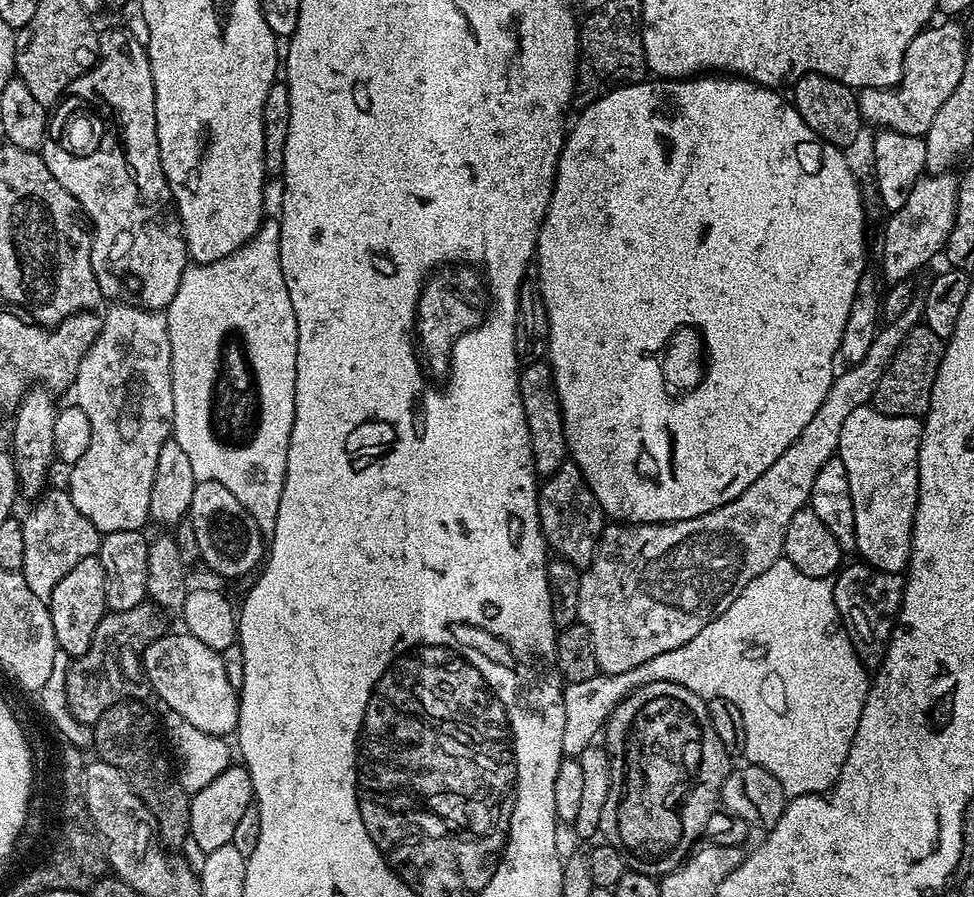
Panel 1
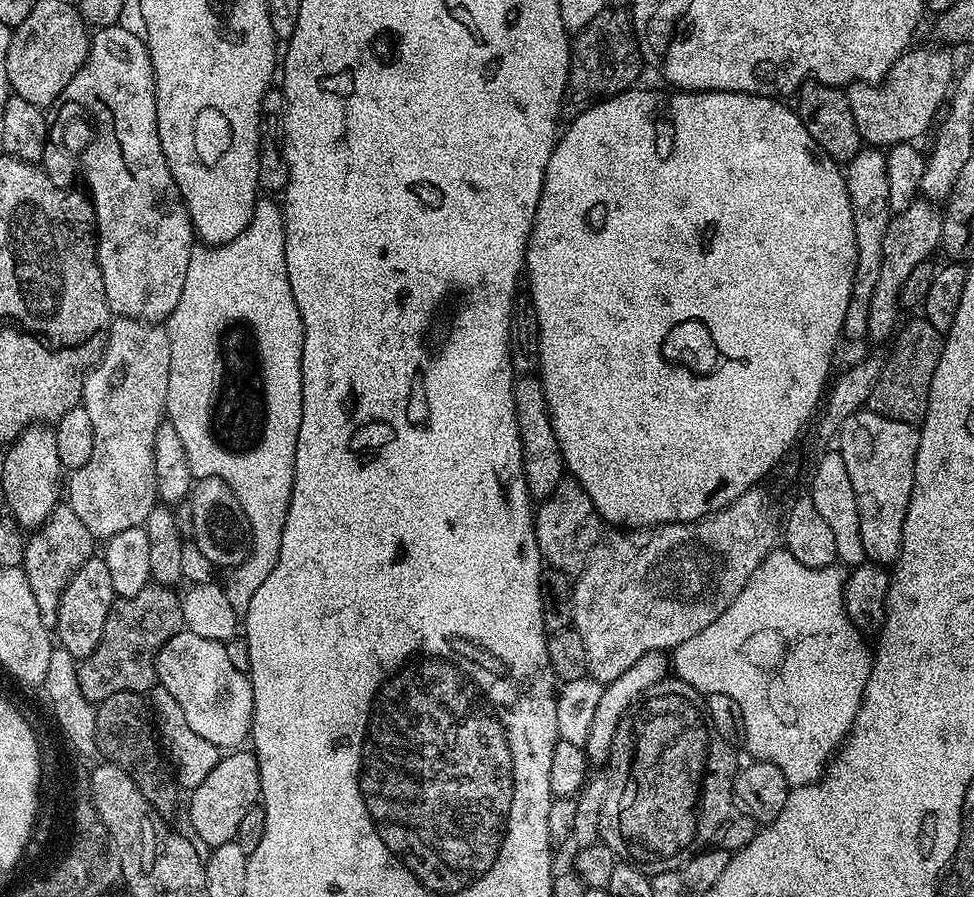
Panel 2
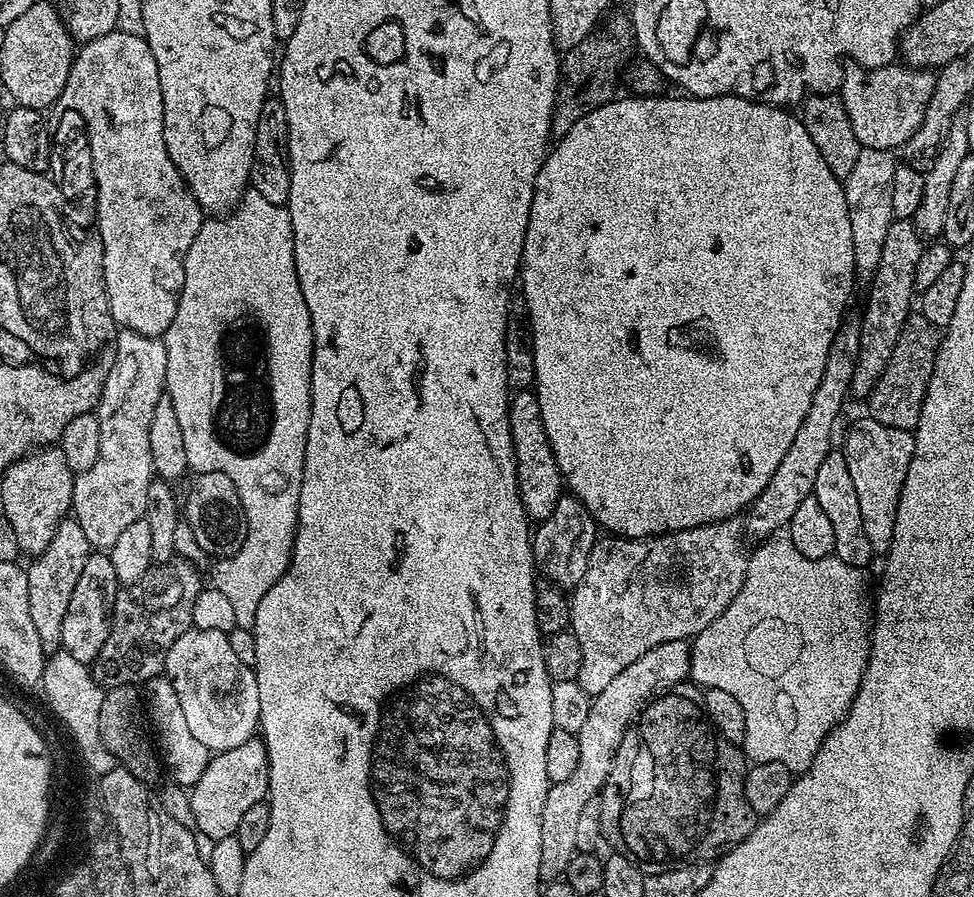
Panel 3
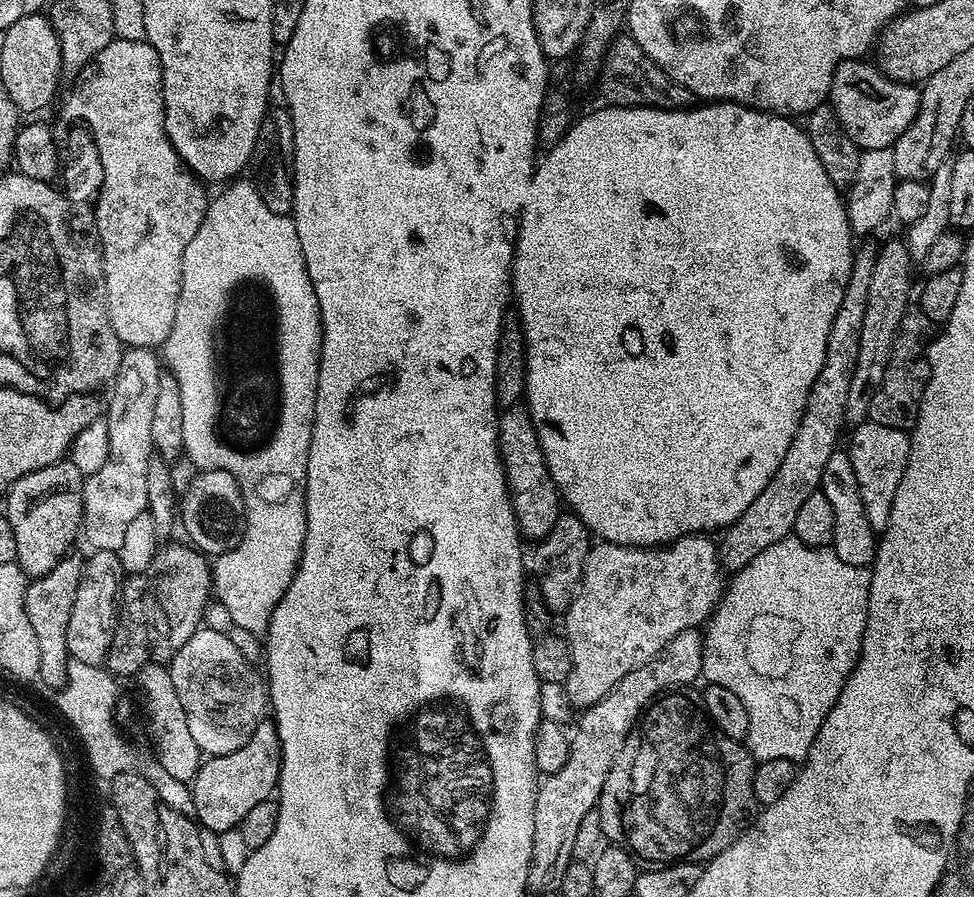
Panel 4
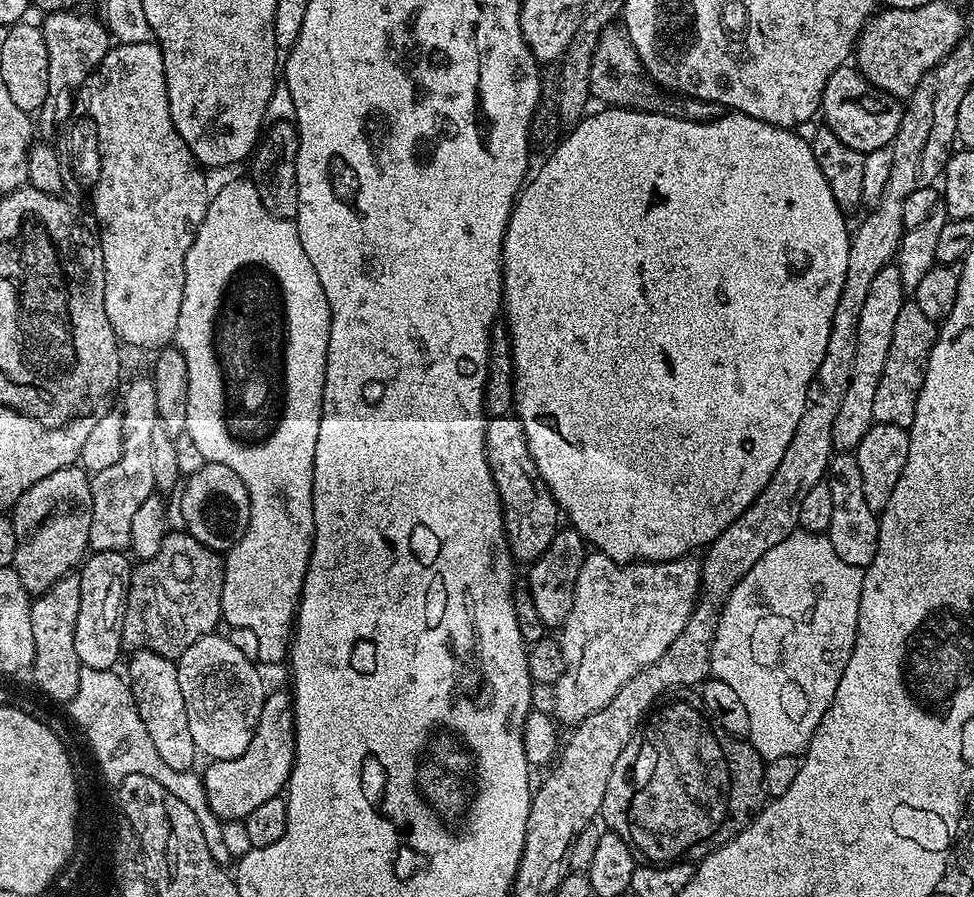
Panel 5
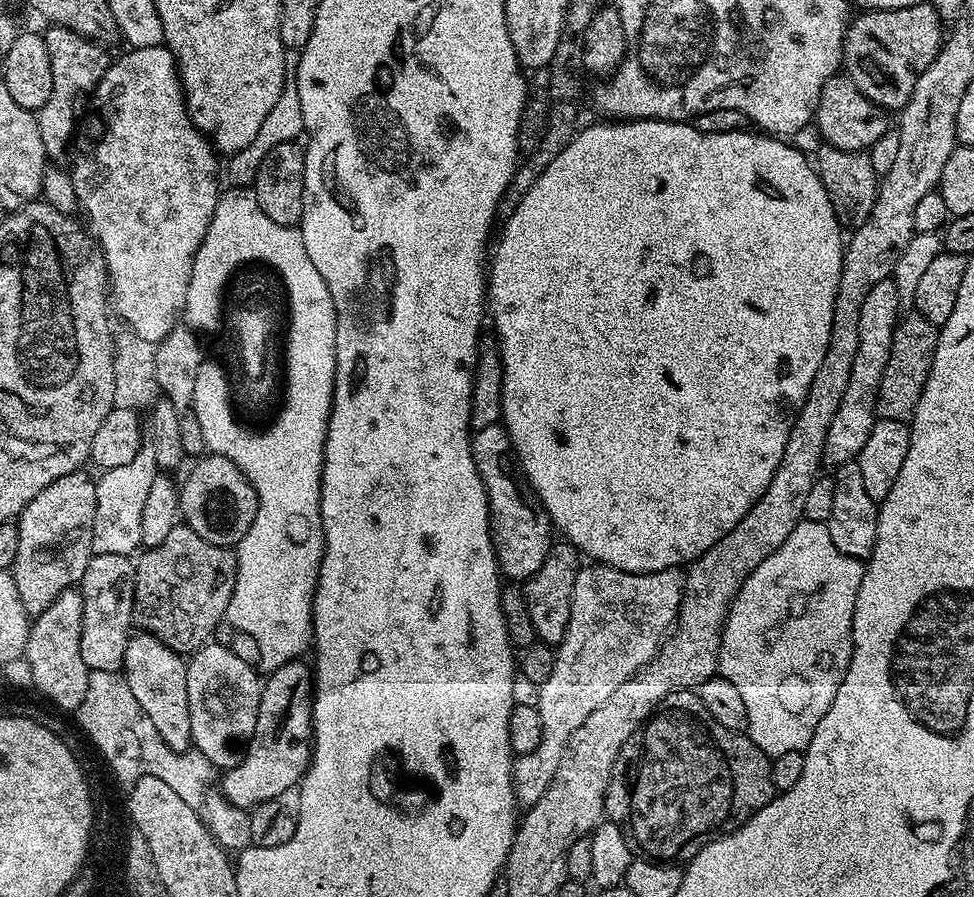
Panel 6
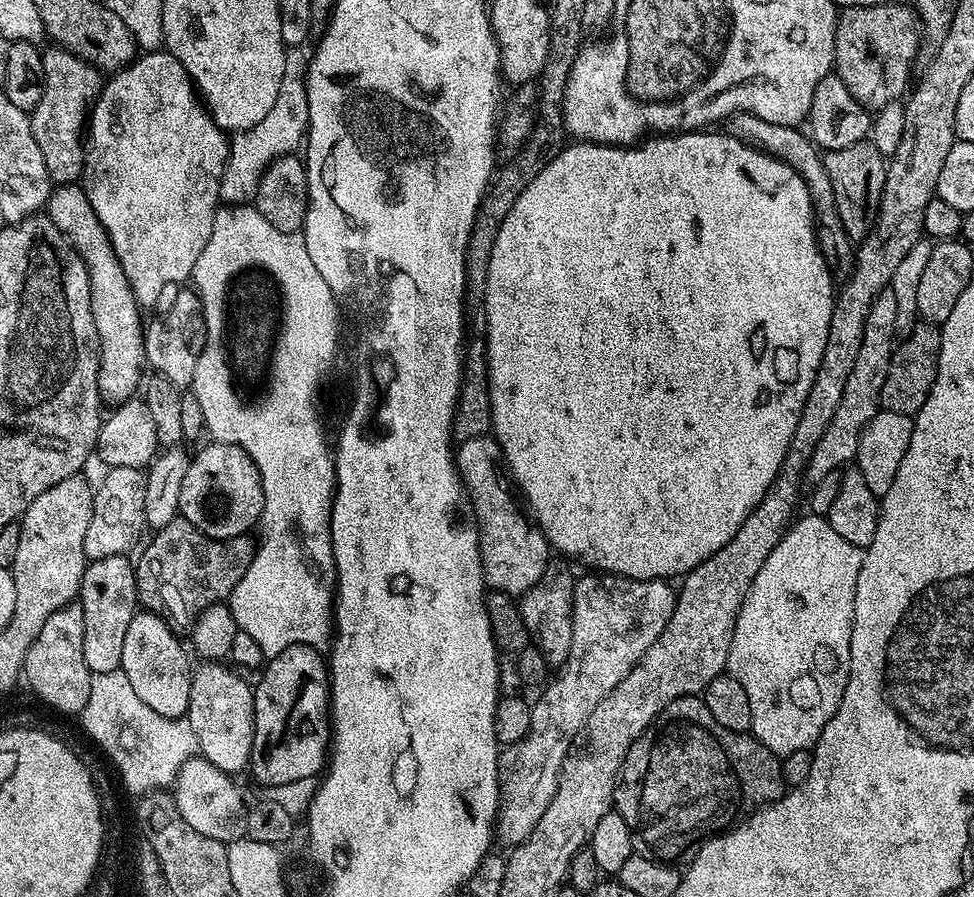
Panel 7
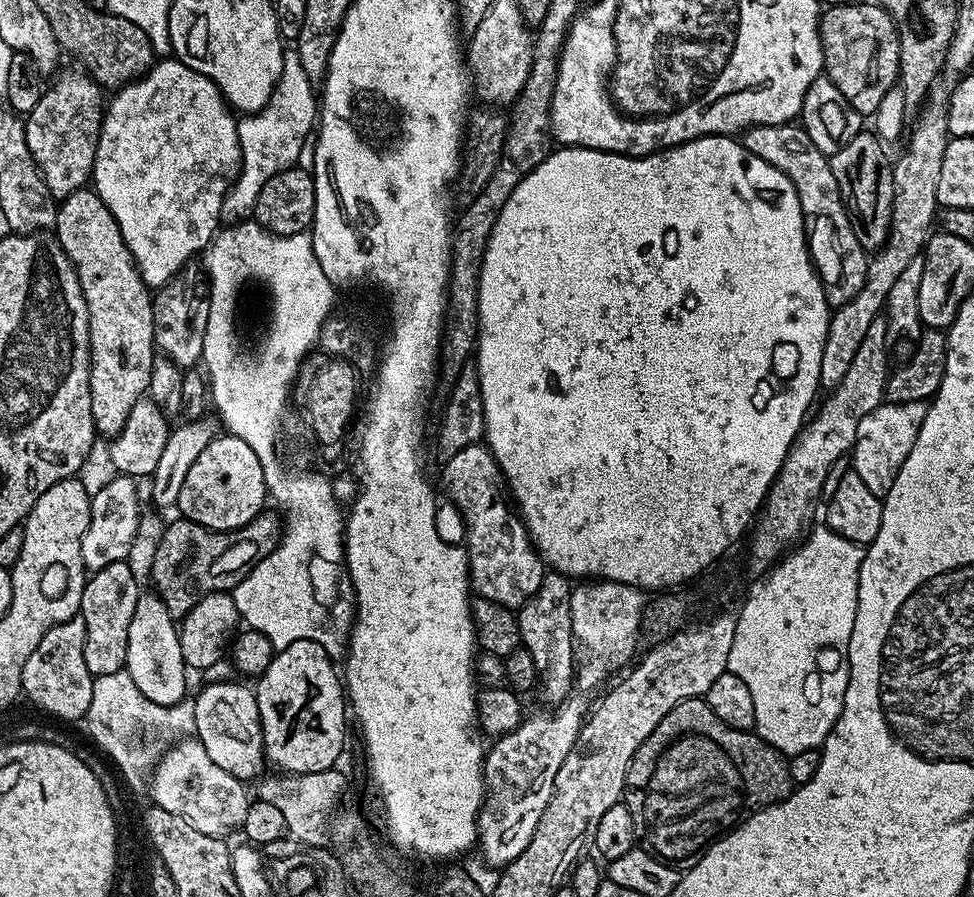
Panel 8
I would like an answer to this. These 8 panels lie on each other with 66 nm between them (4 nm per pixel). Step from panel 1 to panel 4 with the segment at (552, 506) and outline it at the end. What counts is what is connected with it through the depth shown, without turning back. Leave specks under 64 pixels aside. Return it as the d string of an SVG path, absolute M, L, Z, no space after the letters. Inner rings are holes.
M561 514L558 522L546 534L544 539L535 545L536 553L531 553L530 568L538 582L542 598L553 614L567 613L572 599L580 590L580 581L584 579L584 563L588 557L590 533L588 527L577 516Z

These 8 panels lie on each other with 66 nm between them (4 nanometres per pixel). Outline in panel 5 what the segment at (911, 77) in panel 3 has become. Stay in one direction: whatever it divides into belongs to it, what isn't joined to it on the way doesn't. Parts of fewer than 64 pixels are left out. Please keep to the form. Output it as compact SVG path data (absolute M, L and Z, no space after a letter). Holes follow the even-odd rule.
M845 66L834 70L826 82L826 90L820 99L823 123L832 131L846 146L865 154L874 152L879 148L887 148L891 145L894 137L898 134L898 126L902 122L906 111L905 105L888 92L881 88L873 88L868 79L861 74L860 69L855 66Z

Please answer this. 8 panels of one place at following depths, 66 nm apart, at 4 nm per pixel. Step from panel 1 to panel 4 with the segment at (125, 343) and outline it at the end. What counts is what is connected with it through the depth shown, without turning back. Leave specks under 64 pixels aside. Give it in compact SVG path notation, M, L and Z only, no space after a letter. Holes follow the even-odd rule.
M128 348L120 357L120 373L116 375L116 385L113 386L106 405L106 419L108 429L110 430L110 455L108 461L102 465L102 470L98 474L90 474L84 482L84 523L82 525L82 536L88 539L89 549L97 552L115 552L119 553L122 542L126 542L126 529L130 527L130 522L138 518L148 507L146 502L146 466L150 458L154 455L152 439L150 438L150 421L154 419L154 402L158 395L158 382L162 371L162 360L153 349L150 348Z

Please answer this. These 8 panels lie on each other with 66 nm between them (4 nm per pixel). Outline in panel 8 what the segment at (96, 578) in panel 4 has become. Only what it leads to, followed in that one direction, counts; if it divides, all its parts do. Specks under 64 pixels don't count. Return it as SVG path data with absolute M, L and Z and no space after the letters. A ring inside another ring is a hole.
M114 562L110 566L102 566L102 570L91 573L84 581L78 615L86 626L86 670L90 670L94 678L125 671L130 618L134 618L134 606L138 606L138 598L142 594L142 588L136 585L136 576L130 565L128 562Z

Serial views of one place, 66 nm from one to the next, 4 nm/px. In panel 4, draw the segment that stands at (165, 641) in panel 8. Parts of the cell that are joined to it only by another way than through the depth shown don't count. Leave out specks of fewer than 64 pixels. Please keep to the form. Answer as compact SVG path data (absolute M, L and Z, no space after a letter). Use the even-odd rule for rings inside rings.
M148 664L138 674L140 688L144 691L144 712L148 715L148 732L156 747L155 759L170 778L191 782L202 763L198 742L190 738L190 725L186 722L186 710L182 710L182 698L174 690L174 678L170 678L164 664Z

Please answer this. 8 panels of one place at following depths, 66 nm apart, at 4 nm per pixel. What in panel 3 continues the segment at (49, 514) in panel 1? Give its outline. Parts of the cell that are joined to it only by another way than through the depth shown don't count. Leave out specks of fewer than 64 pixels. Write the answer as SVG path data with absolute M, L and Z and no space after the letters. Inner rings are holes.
M66 518L58 526L54 538L50 540L50 546L46 546L46 550L31 561L32 565L27 565L30 618L34 621L34 627L38 629L38 638L42 642L45 653L52 654L60 648L62 618L66 618L66 606L70 606L70 597L74 595L74 585L78 582L78 574L82 574L82 569L86 567L86 558L91 556L93 551L92 543L86 538L82 526L78 526L74 518Z

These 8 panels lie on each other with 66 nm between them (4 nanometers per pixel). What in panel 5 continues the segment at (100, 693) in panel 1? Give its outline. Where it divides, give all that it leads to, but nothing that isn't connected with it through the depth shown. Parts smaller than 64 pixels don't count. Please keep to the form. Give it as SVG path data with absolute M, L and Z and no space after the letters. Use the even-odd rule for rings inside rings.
M169 531L154 558L139 561L132 569L126 614L122 618L122 642L124 648L132 652L153 652L169 658L179 658L185 648L189 648L198 638L213 635L216 623L221 623L222 584L224 582L224 562L221 553L212 551L202 542L189 536L187 531Z

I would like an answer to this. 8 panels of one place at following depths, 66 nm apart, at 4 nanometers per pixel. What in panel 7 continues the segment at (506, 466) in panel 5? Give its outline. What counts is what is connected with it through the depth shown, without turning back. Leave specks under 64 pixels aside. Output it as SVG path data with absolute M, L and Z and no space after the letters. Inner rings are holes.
M495 435L471 436L461 440L454 455L462 473L462 483L467 495L469 497L472 495L472 508L476 511L475 523L480 533L480 557L484 567L484 583L491 591L505 592L507 596L519 598L526 590L530 590L530 586L534 586L534 582L538 582L538 578L542 578L542 570L546 570L546 566L550 563L550 556L548 556L550 545L544 536L544 531L539 524L530 519L529 513L514 495L513 485L504 473L506 468L504 453L500 451L500 443L496 441Z

